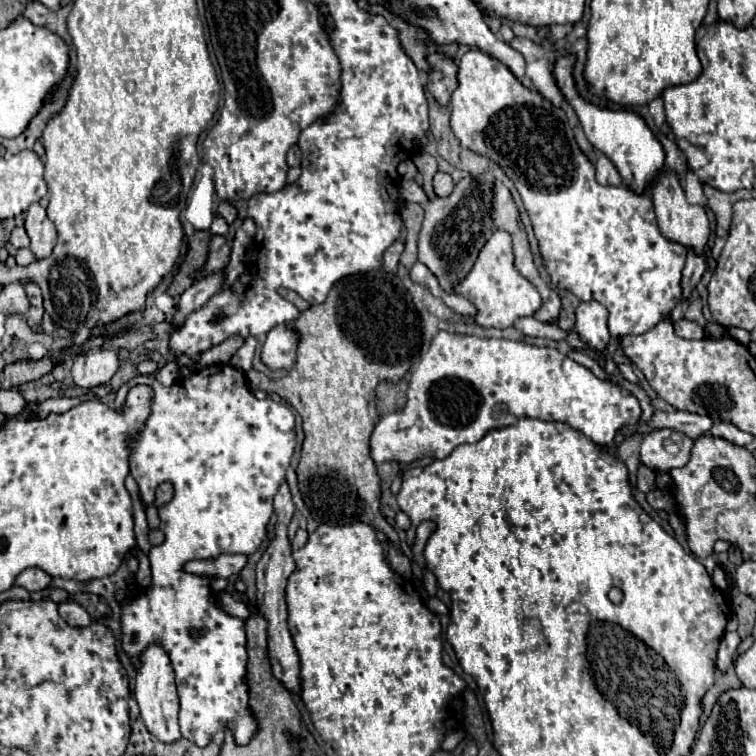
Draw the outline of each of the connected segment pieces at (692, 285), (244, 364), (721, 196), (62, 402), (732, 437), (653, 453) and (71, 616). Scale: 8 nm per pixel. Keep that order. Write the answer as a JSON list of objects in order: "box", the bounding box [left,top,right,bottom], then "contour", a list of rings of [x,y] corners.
[{"box":[682,251,706,301],"contour":[[[690,251],[688,253],[688,259],[686,259],[686,267],[682,271],[682,301],[690,299],[692,291],[696,289],[696,285],[702,279],[704,271],[706,271],[704,257],[702,255],[696,255],[694,251]]]},{"box":[232,337,258,371],"contour":[[[246,337],[244,339],[244,345],[238,349],[238,353],[232,357],[232,365],[240,371],[250,371],[252,369],[252,357],[254,357],[254,351],[256,351],[256,345],[258,345],[258,339],[256,337]]]},{"box":[704,187,742,237],"contour":[[[704,187],[704,193],[708,197],[708,207],[714,211],[716,215],[716,221],[718,221],[718,227],[716,227],[716,233],[718,237],[728,237],[728,229],[730,229],[730,219],[732,219],[732,205],[742,199],[742,195],[736,191],[732,195],[728,193],[722,193],[718,189],[712,189],[712,187]]]},{"box":[28,393,92,419],"contour":[[[88,393],[88,395],[82,395],[82,397],[78,397],[78,399],[46,399],[46,401],[42,401],[42,403],[36,407],[36,411],[34,411],[32,415],[28,415],[28,419],[44,419],[44,417],[48,417],[50,413],[66,413],[66,411],[72,409],[74,405],[78,405],[78,403],[82,403],[82,401],[88,401],[88,399],[92,399],[90,393]]]},{"box":[708,421,754,445],"contour":[[[720,421],[720,423],[716,423],[710,431],[708,431],[708,435],[714,435],[714,437],[722,437],[722,439],[726,439],[726,441],[732,441],[732,443],[736,443],[736,445],[748,445],[752,439],[754,439],[754,435],[750,435],[750,433],[744,433],[744,431],[740,431],[736,425],[732,425],[732,423],[726,423],[726,421]]]},{"box":[640,429,692,471],"contour":[[[654,429],[650,431],[640,447],[640,461],[654,469],[654,471],[670,471],[674,467],[684,467],[690,459],[690,451],[692,451],[692,439],[682,435],[682,445],[678,453],[668,453],[664,443],[666,439],[670,439],[674,433],[674,429]]]},{"box":[60,601,92,627],"contour":[[[72,601],[60,603],[60,617],[72,627],[88,627],[92,623],[90,615],[78,603],[72,603]]]}]

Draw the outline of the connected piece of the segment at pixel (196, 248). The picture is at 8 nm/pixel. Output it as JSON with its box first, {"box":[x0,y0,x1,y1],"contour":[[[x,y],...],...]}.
{"box":[168,231,212,297],"contour":[[[200,231],[190,239],[190,249],[188,249],[188,257],[184,259],[184,263],[180,265],[180,271],[176,273],[172,285],[168,287],[168,293],[178,297],[182,295],[192,283],[194,279],[202,273],[204,263],[208,259],[208,245],[210,245],[212,233],[210,231]]]}

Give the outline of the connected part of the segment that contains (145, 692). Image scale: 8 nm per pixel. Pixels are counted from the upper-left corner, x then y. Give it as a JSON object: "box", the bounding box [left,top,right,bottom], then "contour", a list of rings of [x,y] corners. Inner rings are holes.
{"box":[136,645,182,743],"contour":[[[152,645],[148,647],[142,657],[140,657],[142,665],[138,669],[136,675],[136,701],[140,705],[140,715],[142,721],[146,725],[146,729],[160,739],[162,743],[174,743],[176,739],[182,737],[180,727],[178,727],[178,693],[176,693],[176,683],[174,683],[174,669],[172,663],[168,659],[168,655],[164,653],[164,649],[160,645]]]}

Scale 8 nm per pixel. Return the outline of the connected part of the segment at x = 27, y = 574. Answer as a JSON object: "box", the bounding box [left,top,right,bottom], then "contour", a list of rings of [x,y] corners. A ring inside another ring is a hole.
{"box":[16,569,52,591],"contour":[[[26,569],[16,577],[16,585],[24,587],[28,591],[46,589],[50,585],[50,581],[52,581],[52,577],[42,569]]]}

